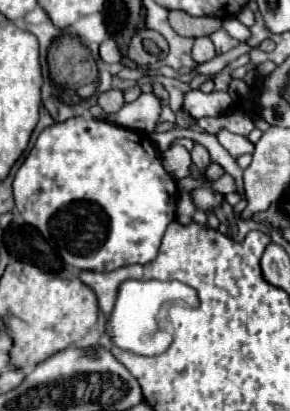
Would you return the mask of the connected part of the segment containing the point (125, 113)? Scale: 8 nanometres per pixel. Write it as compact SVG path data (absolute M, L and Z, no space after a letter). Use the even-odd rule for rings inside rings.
M142 93L136 101L126 103L118 113L110 113L108 121L138 133L152 133L162 111L162 101L154 93Z

